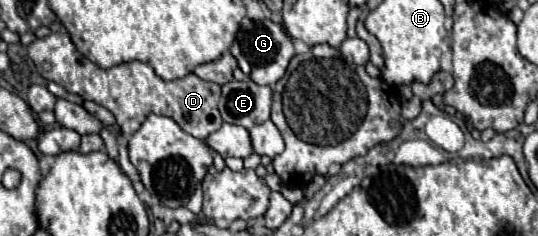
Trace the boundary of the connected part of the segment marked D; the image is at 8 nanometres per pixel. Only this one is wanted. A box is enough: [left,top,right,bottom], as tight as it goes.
[27,32,223,140]

